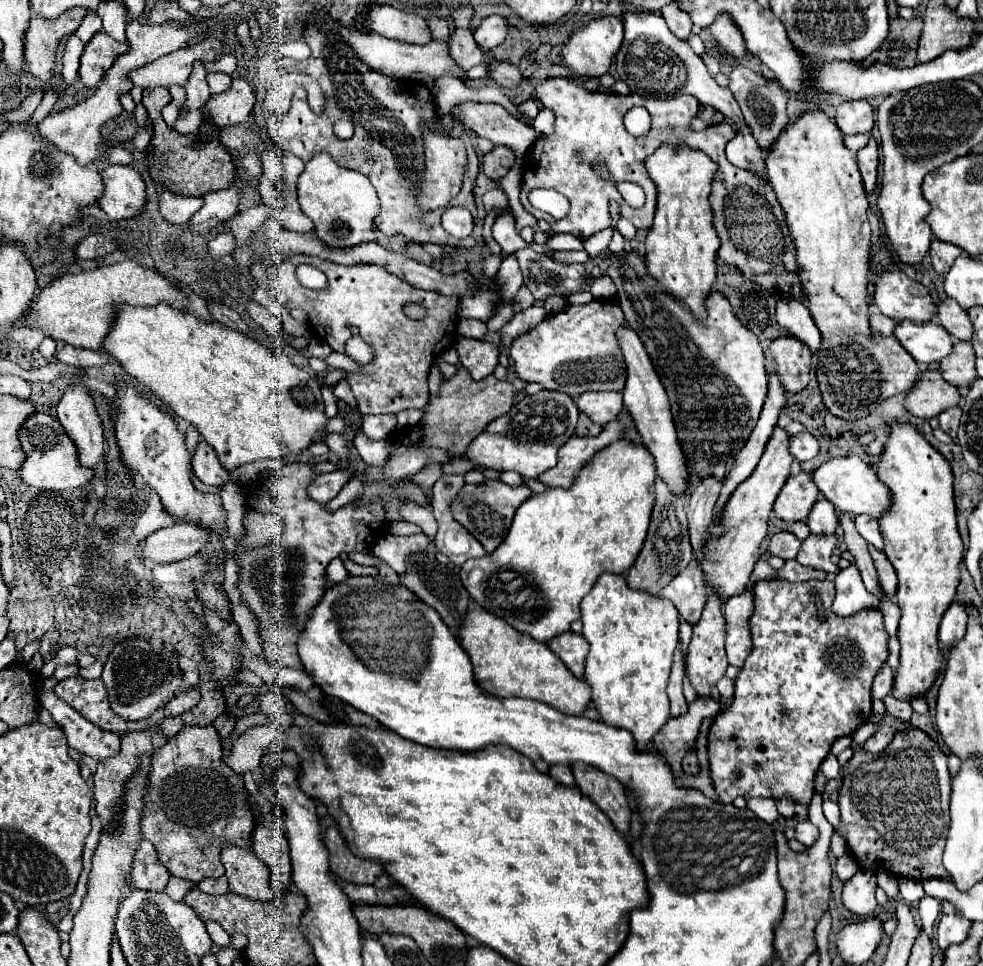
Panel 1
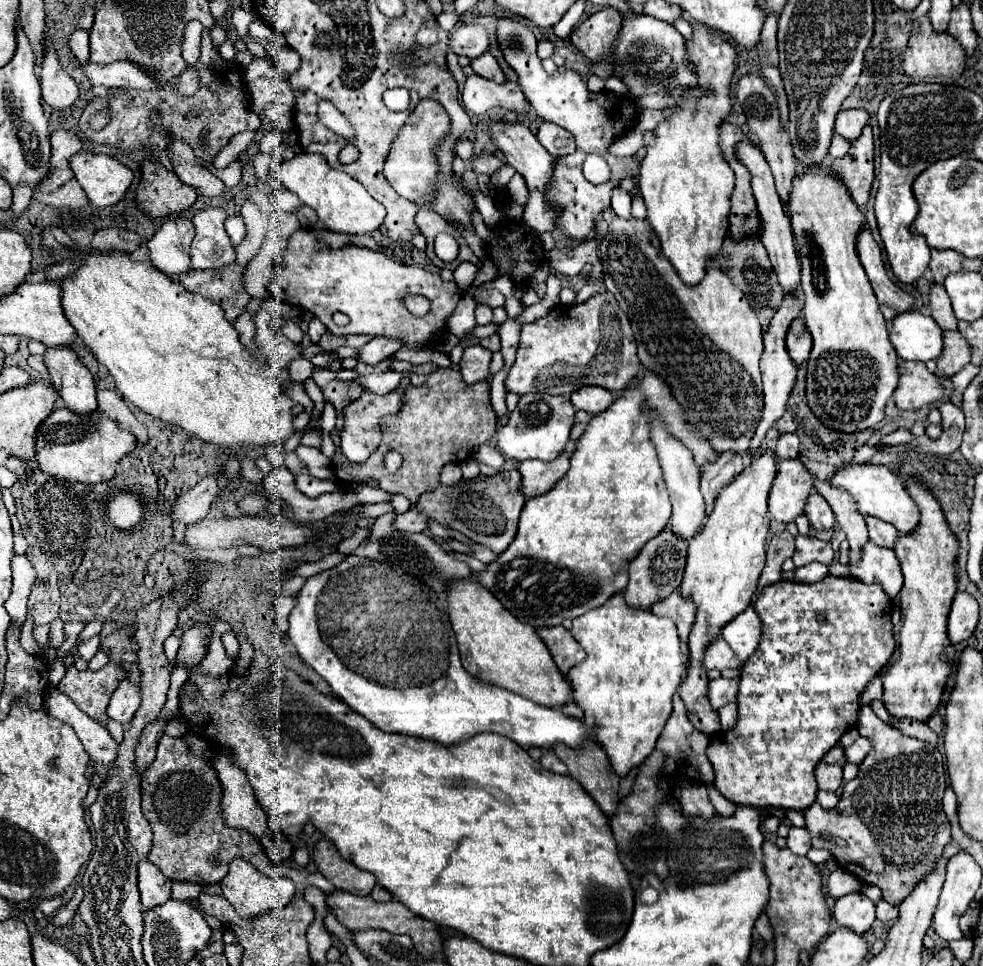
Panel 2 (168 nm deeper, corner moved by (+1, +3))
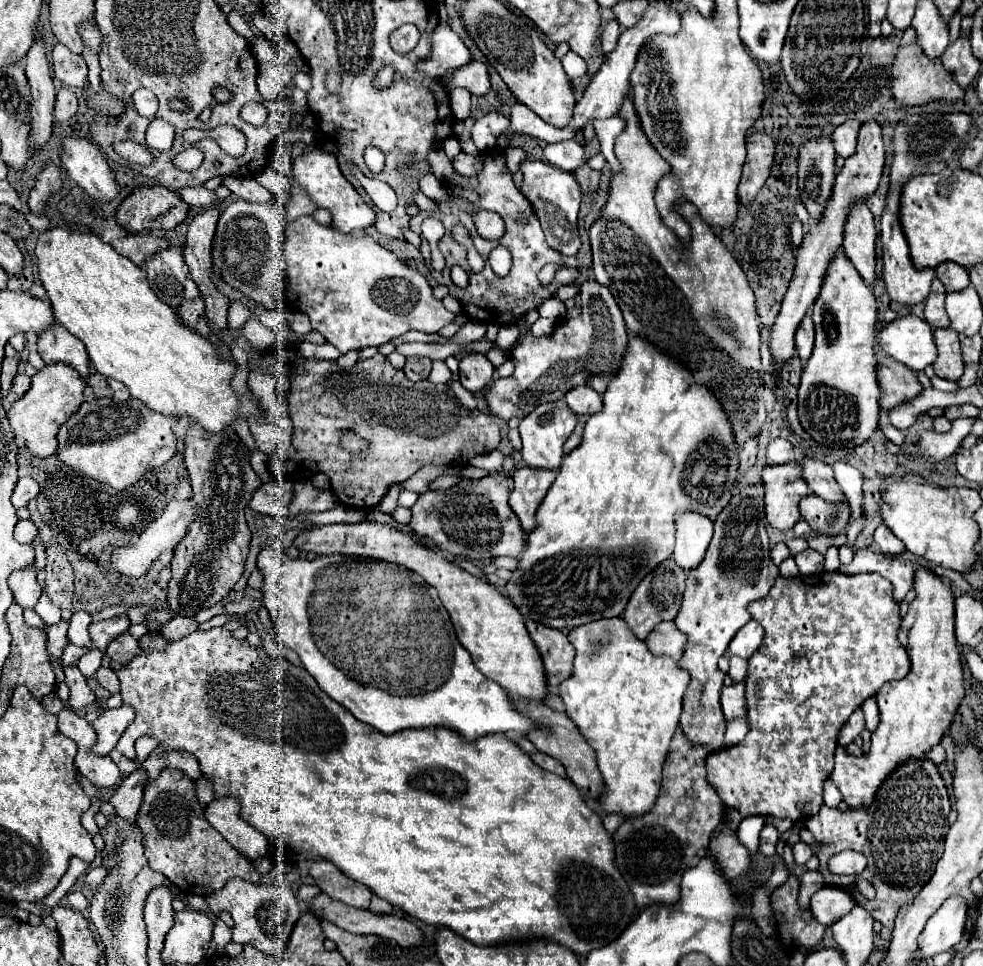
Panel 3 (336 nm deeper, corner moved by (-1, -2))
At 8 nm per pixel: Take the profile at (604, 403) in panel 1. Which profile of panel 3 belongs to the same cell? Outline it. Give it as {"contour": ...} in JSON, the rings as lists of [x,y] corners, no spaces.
{"contour":[[[591,387],[571,389],[567,393],[565,401],[579,417],[589,417],[593,413],[599,413],[599,409],[603,409],[603,397],[599,393],[595,393],[595,389],[591,389]]]}

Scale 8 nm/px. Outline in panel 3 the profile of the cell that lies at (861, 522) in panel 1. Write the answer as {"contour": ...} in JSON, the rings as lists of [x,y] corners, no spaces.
{"contour":[[[879,525],[875,529],[875,545],[881,553],[899,555],[905,551],[905,545],[891,533],[891,529],[887,529],[887,525]]]}

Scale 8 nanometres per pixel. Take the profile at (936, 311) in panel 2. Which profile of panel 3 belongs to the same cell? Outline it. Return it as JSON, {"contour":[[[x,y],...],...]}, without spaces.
{"contour":[[[935,277],[933,285],[931,285],[931,293],[925,301],[925,321],[933,327],[933,329],[945,329],[949,327],[949,317],[945,311],[945,287],[943,283]]]}

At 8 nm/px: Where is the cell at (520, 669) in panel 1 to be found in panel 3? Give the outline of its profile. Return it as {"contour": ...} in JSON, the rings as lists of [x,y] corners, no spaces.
{"contour":[[[371,521],[353,523],[353,525],[337,523],[337,525],[313,527],[309,531],[301,531],[293,539],[293,545],[299,551],[315,555],[315,557],[335,555],[335,553],[361,555],[361,557],[373,557],[373,559],[399,563],[419,573],[429,585],[437,589],[441,603],[449,611],[459,643],[471,653],[475,667],[485,677],[499,683],[505,691],[527,701],[543,701],[547,697],[547,679],[543,677],[543,659],[539,657],[535,643],[531,641],[527,633],[525,621],[517,613],[513,603],[487,581],[473,577],[471,573],[449,563],[439,551],[431,551],[425,545],[421,545],[417,539],[401,531],[395,531],[387,525],[379,525]]]}

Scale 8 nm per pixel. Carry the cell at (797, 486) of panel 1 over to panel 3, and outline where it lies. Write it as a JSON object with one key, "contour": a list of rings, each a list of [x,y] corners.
{"contour":[[[797,461],[785,465],[767,465],[761,481],[765,485],[765,515],[775,529],[793,529],[801,519],[799,501],[809,495],[803,471]]]}

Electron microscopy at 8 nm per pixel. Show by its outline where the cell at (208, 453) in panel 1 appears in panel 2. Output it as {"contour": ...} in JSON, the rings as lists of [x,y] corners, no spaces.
{"contour":[[[207,476],[201,482],[197,482],[193,488],[183,492],[171,506],[171,520],[183,522],[183,524],[197,524],[201,522],[209,508],[211,502],[215,500],[219,492],[219,484],[215,476]]]}

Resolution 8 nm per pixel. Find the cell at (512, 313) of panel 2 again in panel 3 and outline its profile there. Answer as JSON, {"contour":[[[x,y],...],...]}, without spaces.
{"contour":[[[595,279],[581,283],[581,315],[577,319],[557,321],[551,335],[535,337],[527,329],[525,317],[515,321],[519,327],[519,343],[511,351],[515,363],[515,373],[497,379],[487,393],[487,405],[491,413],[511,419],[525,417],[537,405],[563,399],[567,391],[587,385],[597,393],[605,393],[609,381],[619,373],[623,355],[627,351],[627,331],[619,305],[607,287],[599,285]]]}

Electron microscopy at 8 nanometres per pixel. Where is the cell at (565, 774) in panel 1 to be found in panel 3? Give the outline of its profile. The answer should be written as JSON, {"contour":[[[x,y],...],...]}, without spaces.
{"contour":[[[533,753],[531,755],[531,759],[541,767],[541,769],[545,769],[545,771],[551,771],[551,773],[557,773],[557,775],[561,775],[561,777],[565,777],[565,767],[557,761],[557,759],[553,759],[553,757],[549,757],[549,755],[545,755],[545,753]]]}

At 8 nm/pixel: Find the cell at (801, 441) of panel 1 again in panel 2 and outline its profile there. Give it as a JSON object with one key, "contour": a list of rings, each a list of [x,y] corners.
{"contour":[[[781,434],[773,452],[777,458],[797,458],[799,456],[799,438],[795,434]]]}

